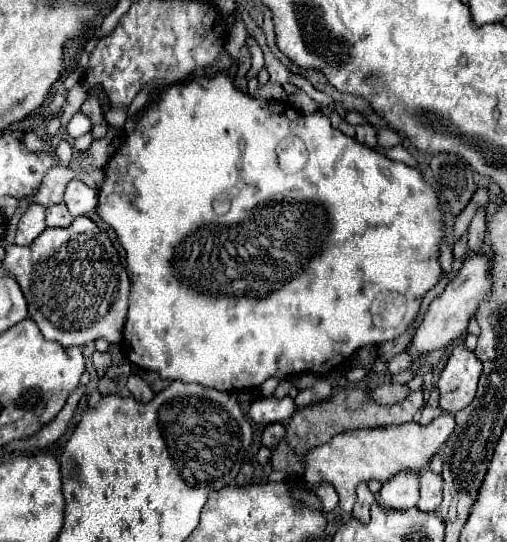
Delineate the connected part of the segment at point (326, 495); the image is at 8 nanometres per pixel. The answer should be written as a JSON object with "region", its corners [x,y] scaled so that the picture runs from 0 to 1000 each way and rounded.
{"region":[[[633,893],[633,897],[625,897],[625,900],[621,900],[621,911],[633,919],[633,926],[637,926],[637,941],[641,941],[641,945],[657,941],[657,937],[665,934],[665,926],[669,926],[661,900],[649,897],[649,893]]]}

